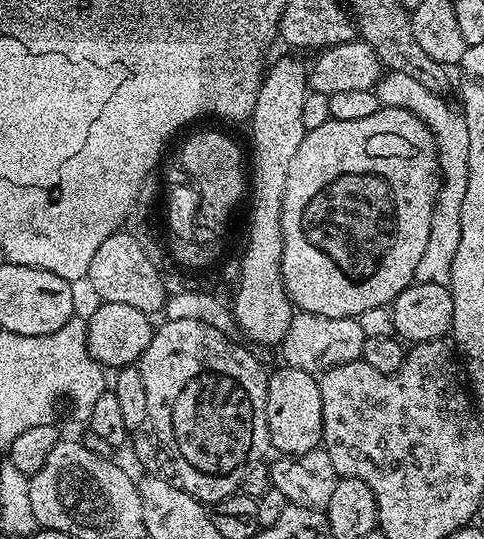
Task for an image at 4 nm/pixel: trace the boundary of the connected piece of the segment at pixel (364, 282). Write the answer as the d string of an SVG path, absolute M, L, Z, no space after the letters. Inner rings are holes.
M381 106L378 112L374 112L374 116L365 116L363 120L338 120L337 122L328 121L322 124L322 128L314 128L305 133L302 144L298 144L298 152L294 152L294 160L290 160L290 172L286 172L285 192L282 196L282 210L280 216L279 230L281 232L281 280L283 282L285 292L292 301L293 307L297 311L305 310L306 312L314 312L318 316L342 316L343 318L359 318L362 312L367 312L369 308L378 308L379 306L388 306L394 299L403 292L407 286L411 286L416 281L416 273L418 272L418 264L422 260L422 256L426 252L426 240L430 240L430 216L434 216L434 204L436 197L440 191L440 161L438 160L438 152L436 151L436 141L430 132L430 128L421 118L414 116L414 112L403 110L402 108L394 108L393 106Z

